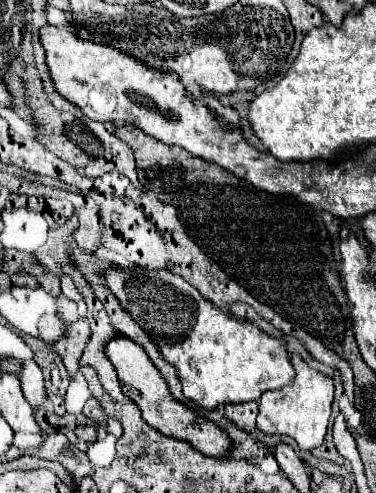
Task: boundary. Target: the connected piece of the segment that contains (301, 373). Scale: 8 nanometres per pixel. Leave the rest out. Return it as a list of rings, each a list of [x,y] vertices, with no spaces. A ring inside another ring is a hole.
[[[290,355],[290,363],[296,373],[292,383],[276,391],[266,391],[262,395],[260,413],[256,417],[256,427],[266,435],[288,435],[298,443],[302,451],[312,451],[314,447],[322,445],[324,435],[328,431],[334,385],[330,377],[312,369],[306,361],[302,361],[300,355]]]

